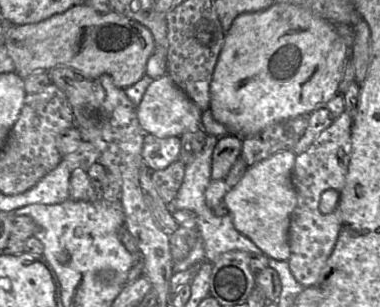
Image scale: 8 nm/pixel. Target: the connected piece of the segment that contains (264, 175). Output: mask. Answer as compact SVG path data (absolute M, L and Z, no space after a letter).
M280 151L247 168L242 179L223 198L235 229L250 239L268 258L288 261L290 257L289 227L297 205L292 182L296 154Z

